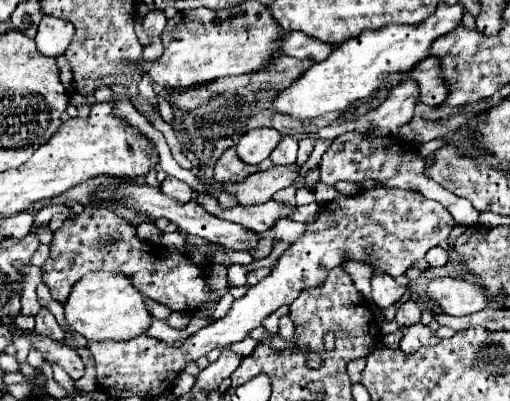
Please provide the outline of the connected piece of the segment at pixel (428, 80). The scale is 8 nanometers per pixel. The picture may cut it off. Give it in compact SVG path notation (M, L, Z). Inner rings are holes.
M425 58L421 60L417 66L413 66L409 72L405 72L403 82L405 80L415 80L417 88L419 88L419 102L427 104L427 106L439 106L445 100L445 82L439 76L437 70L437 62L433 58Z

